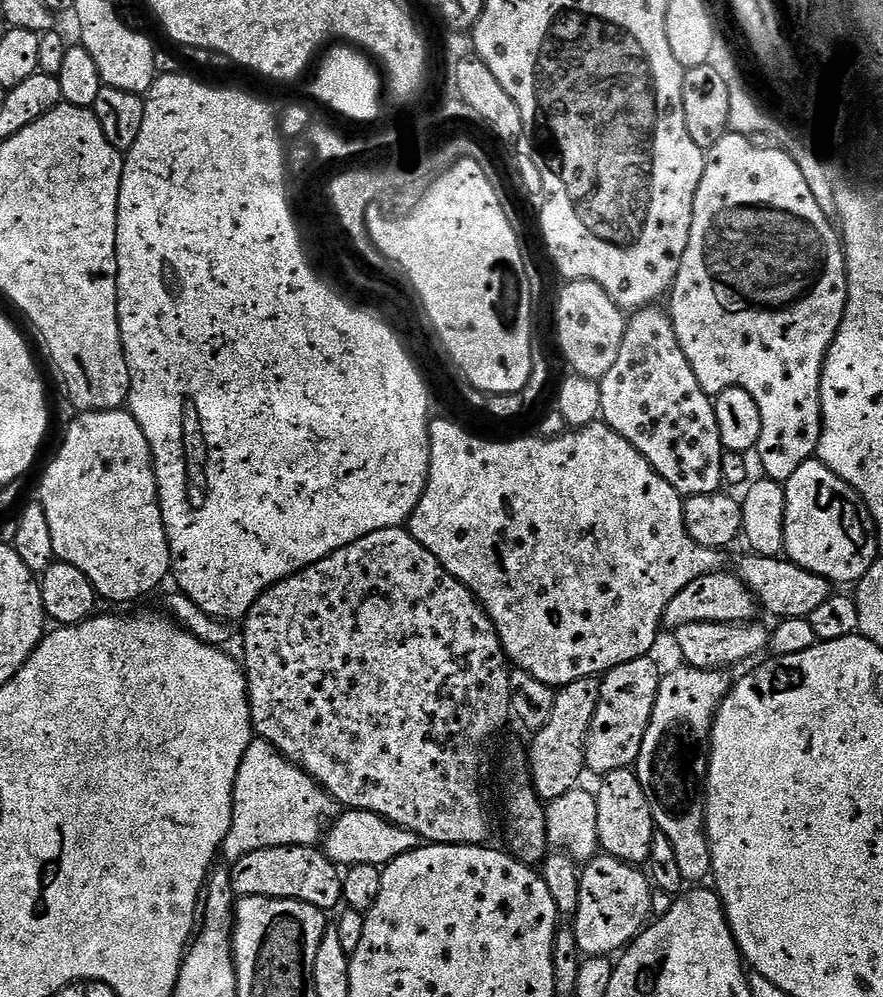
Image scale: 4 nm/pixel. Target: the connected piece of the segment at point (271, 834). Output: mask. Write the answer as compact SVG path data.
M256 738L253 739L252 744L246 750L246 754L242 754L242 766L238 766L238 778L234 782L234 810L232 811L232 828L226 834L224 839L224 845L221 848L221 853L224 858L228 858L231 863L236 863L245 857L246 854L252 854L256 850L262 850L263 848L277 848L278 846L306 846L311 848L319 845L323 841L327 831L332 827L332 821L336 819L338 815L338 805L335 800L332 799L332 795L329 792L325 792L321 788L318 781L313 776L308 776L301 768L296 764L292 764L287 758L282 755L270 742Z

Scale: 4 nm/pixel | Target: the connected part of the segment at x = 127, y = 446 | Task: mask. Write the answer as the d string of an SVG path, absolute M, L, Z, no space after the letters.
M117 410L115 412L86 412L81 411L80 417L68 428L68 433L64 436L64 441L60 444L60 449L56 452L56 457L48 464L48 469L44 472L44 477L40 480L40 496L38 502L42 510L46 510L46 522L50 522L50 539L54 542L54 554L56 560L74 566L90 578L94 586L97 597L101 601L113 600L116 604L128 604L131 600L140 600L143 596L148 596L164 579L169 579L172 571L172 555L170 546L166 538L166 526L162 522L162 510L160 509L160 499L156 489L156 464L152 461L152 451L146 442L146 434L142 434L142 426L132 417L127 410Z

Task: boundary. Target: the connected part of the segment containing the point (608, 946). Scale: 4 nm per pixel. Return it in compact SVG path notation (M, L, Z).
M607 854L592 858L581 871L579 908L572 920L572 929L579 950L585 957L610 956L626 948L643 931L652 908L652 882L637 865L622 862Z

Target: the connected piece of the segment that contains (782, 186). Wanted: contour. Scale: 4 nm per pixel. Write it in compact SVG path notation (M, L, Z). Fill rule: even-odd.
M734 131L718 138L718 142L714 142L714 146L707 149L702 182L698 182L698 194L694 194L690 242L686 246L686 254L682 258L676 281L672 283L671 296L670 315L674 334L678 334L682 354L686 354L694 370L694 378L698 378L702 390L713 398L728 388L741 388L746 390L746 394L750 394L750 398L754 398L754 402L758 402L758 414L762 414L762 434L756 443L754 456L760 459L760 464L764 467L763 475L767 479L787 482L790 474L794 474L794 470L798 470L802 462L815 457L822 434L820 387L824 359L838 334L838 326L842 326L848 301L848 271L844 265L844 245L833 221L822 210L822 206L818 206L818 198L814 198L810 186L806 186L806 178L802 178L802 170L798 170L798 162L794 162L791 151L780 146L774 149L753 147L746 136L740 136Z

